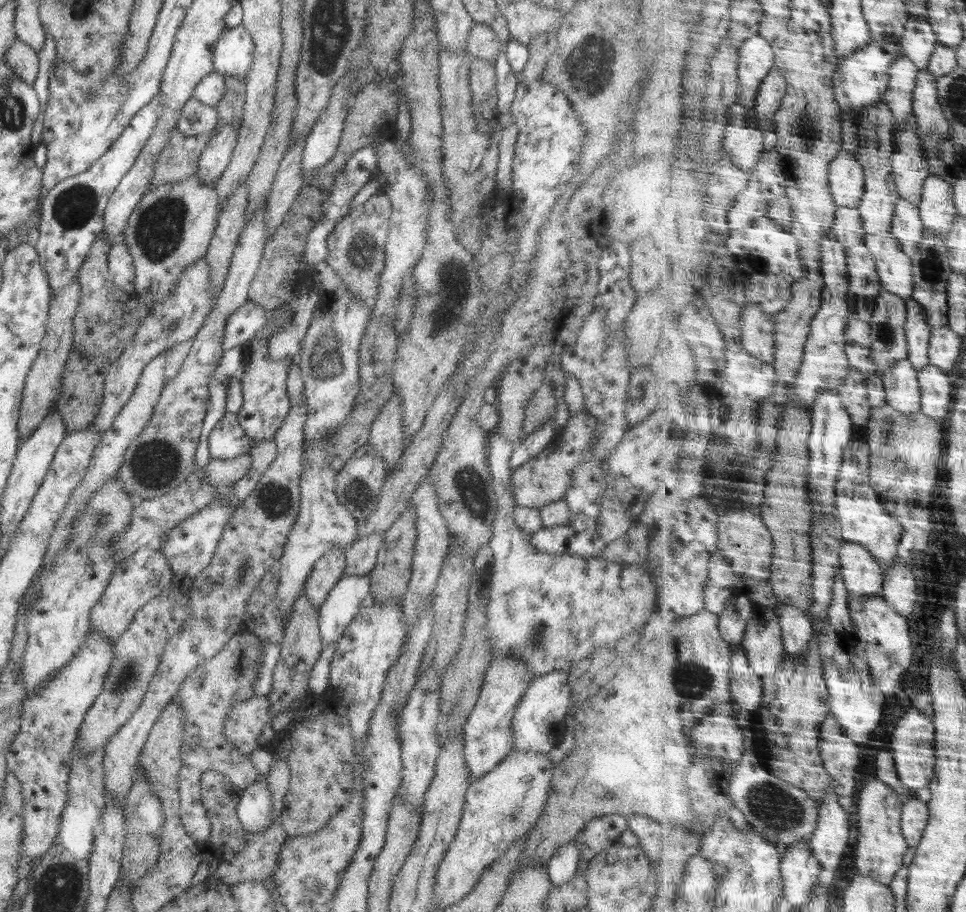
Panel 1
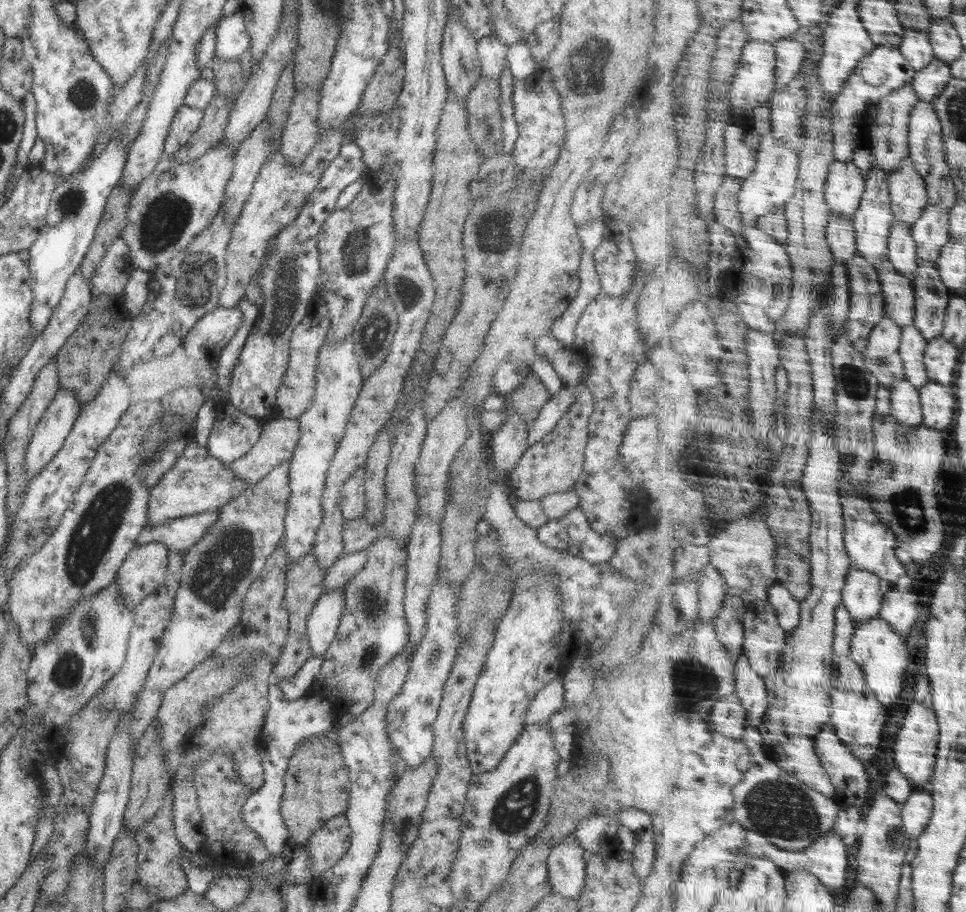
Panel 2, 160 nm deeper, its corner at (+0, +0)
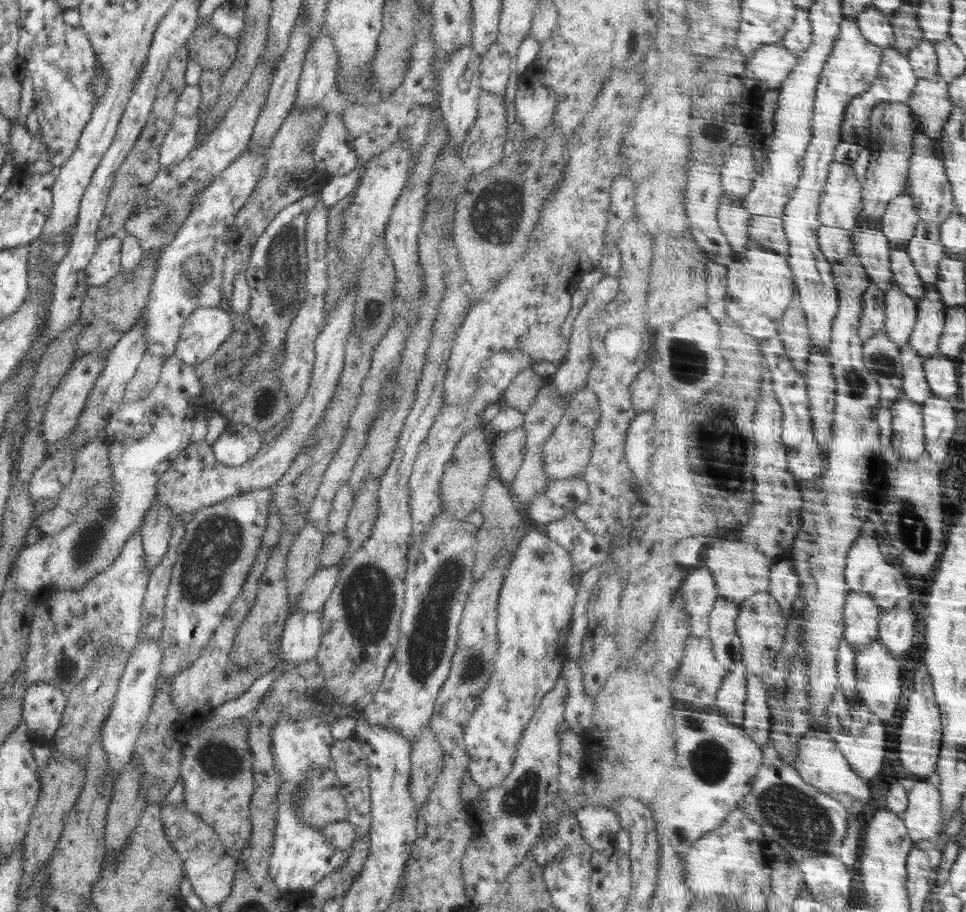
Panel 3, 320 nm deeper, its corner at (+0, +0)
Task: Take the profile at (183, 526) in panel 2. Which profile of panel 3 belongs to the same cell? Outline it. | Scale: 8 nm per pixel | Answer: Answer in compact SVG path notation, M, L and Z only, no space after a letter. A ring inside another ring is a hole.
M137 531L125 542L116 560L102 573L90 579L80 590L54 592L44 598L40 605L34 607L28 635L29 647L23 665L26 688L30 685L46 683L68 694L85 679L91 664L95 661L95 656L104 647L118 647L123 660L128 660L140 639L138 634L143 626L141 608L149 580L144 568L145 550L142 537Z

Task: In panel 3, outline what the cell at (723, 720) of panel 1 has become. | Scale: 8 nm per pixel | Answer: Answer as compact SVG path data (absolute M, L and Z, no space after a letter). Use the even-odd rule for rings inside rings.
M742 663L732 669L720 689L716 706L720 708L720 714L734 724L742 724L745 720L749 697L748 685L749 670Z

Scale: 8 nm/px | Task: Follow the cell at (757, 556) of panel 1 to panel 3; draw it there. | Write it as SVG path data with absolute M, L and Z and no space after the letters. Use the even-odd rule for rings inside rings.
M719 538L706 552L708 554L702 565L712 570L721 597L733 599L742 604L756 594L771 591L771 574L775 560L770 558L765 551L760 550L757 545L746 542L742 538L737 540Z

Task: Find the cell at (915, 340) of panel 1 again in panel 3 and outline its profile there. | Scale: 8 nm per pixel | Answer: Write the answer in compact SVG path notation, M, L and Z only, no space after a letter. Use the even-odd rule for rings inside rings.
M910 342L901 351L905 366L904 393L908 398L914 399L914 402L925 405L935 394L927 377L926 360Z

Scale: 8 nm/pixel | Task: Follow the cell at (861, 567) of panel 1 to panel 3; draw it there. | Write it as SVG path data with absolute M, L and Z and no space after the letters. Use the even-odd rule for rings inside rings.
M864 591L848 592L845 637L858 651L881 638L881 609L877 599Z

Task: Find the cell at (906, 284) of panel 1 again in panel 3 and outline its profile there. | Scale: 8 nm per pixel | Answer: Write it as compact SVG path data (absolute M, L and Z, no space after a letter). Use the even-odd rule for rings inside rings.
M894 281L887 293L887 321L885 330L903 349L913 337L919 321L920 298L912 298Z

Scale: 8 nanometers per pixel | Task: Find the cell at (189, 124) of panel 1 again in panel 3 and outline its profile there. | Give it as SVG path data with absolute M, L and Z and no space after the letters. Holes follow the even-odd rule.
M176 114L159 148L161 166L172 166L182 162L197 146L197 132L200 128L198 115Z

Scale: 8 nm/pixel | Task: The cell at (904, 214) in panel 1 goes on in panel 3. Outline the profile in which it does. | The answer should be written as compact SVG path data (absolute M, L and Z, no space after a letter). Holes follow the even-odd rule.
M901 246L894 250L892 258L895 281L899 283L901 289L912 298L924 299L928 286L910 256L908 246Z

